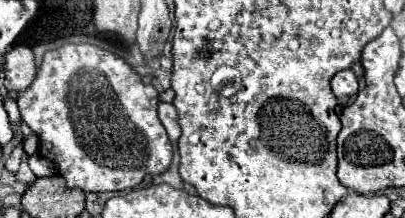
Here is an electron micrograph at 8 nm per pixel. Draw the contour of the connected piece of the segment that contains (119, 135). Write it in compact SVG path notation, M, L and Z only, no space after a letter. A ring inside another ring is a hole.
M71 43L71 45L63 45L59 49L47 51L43 55L41 67L37 69L35 81L21 95L17 95L21 121L25 125L29 125L29 129L39 137L39 155L57 163L59 173L67 181L67 187L77 187L77 189L81 189L85 193L113 193L113 191L131 189L131 187L137 187L143 181L143 175L161 175L161 173L165 173L169 169L173 153L171 153L171 143L169 143L167 131L165 131L165 127L161 125L161 121L157 117L157 103L159 103L157 91L153 89L153 85L143 85L141 77L133 71L133 67L129 67L121 57L117 57L117 55L97 47L97 45L89 45L89 43L79 43L79 45Z

